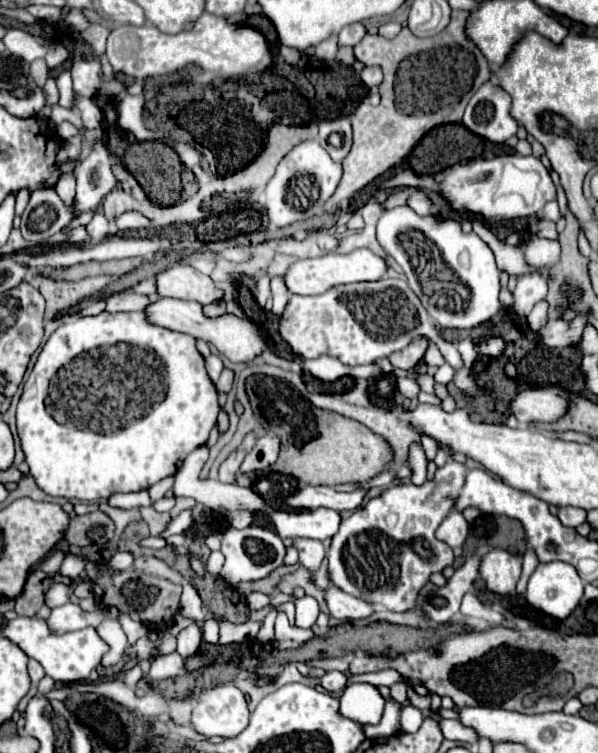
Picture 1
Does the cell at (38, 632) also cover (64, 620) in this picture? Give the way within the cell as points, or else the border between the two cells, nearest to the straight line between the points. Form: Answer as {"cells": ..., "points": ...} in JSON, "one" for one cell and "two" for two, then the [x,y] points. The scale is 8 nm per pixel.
{"cells":"two","points":[[46,620],[48,627],[57,634],[90,627],[97,629]]}

